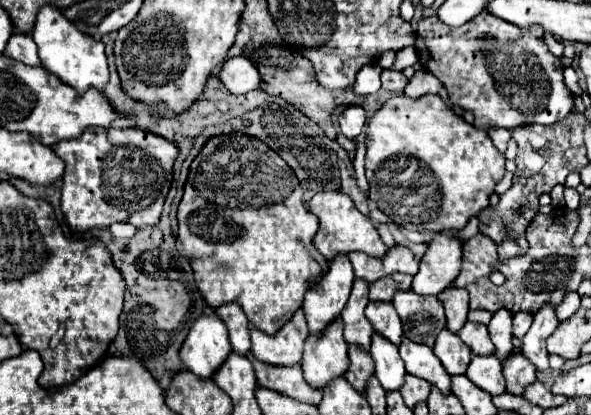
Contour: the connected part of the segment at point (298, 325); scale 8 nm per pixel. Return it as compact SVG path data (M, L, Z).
M296 311L292 321L276 333L276 337L268 337L260 333L254 325L250 325L250 339L252 339L252 357L274 367L288 367L302 363L304 341L308 337L308 325L304 321L304 311Z

